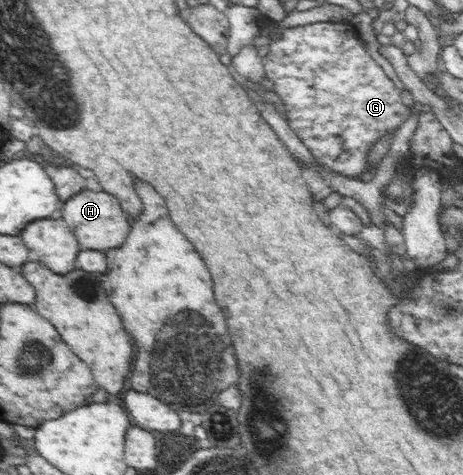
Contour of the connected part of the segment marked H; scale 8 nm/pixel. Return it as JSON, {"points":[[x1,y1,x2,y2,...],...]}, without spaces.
{"points":[[85,189,72,195,64,203,58,216,67,222,81,249,85,250,105,252,106,250,121,247,127,240,131,229,129,221,127,221,127,213,123,211,120,201,105,190,92,191]]}

